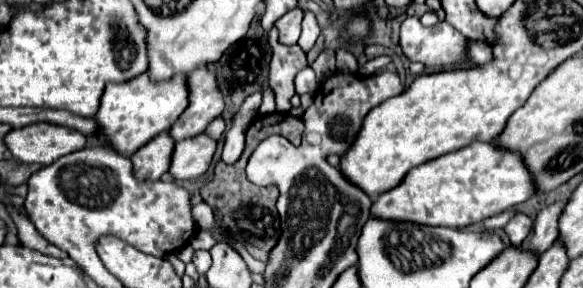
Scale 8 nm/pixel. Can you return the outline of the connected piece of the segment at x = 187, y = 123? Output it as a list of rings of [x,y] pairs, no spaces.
[[[198,68],[188,76],[190,106],[174,122],[170,134],[174,140],[192,138],[206,130],[206,126],[224,112],[224,96],[218,88],[216,74],[208,68]]]

